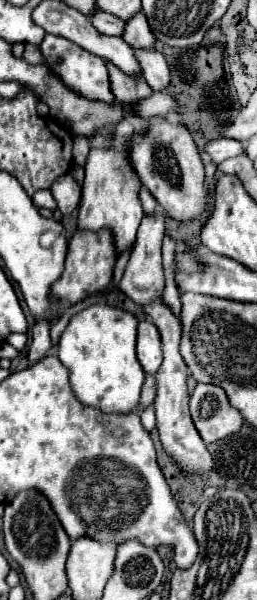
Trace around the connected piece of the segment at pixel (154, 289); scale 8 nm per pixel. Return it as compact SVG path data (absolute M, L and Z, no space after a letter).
M144 214L142 224L138 228L138 238L136 238L134 250L130 254L124 276L118 284L118 288L126 296L130 296L136 304L144 304L144 302L152 300L154 296L162 294L162 290L164 290L164 272L162 272L162 256L160 256L164 230L166 230L166 226L164 226L164 216L162 214Z

